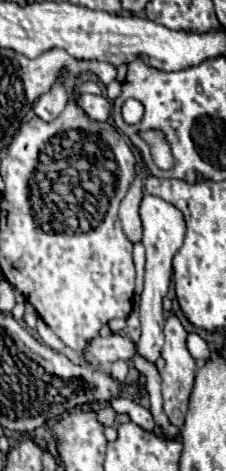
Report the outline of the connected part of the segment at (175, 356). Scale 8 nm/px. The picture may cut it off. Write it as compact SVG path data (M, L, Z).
M175 315L167 317L163 333L165 345L161 349L161 357L167 361L165 369L161 371L165 413L173 425L183 427L189 405L189 393L193 389L195 379L195 361L185 347L187 331Z

